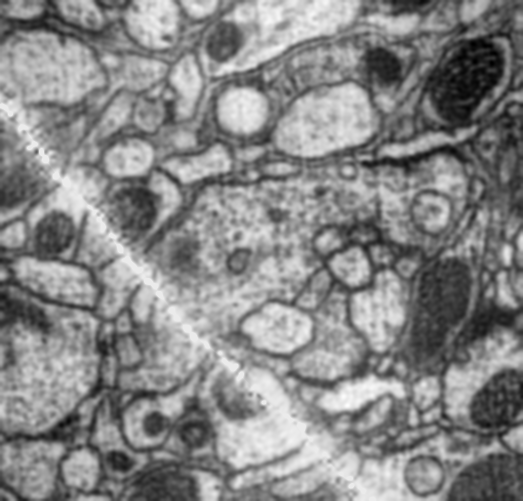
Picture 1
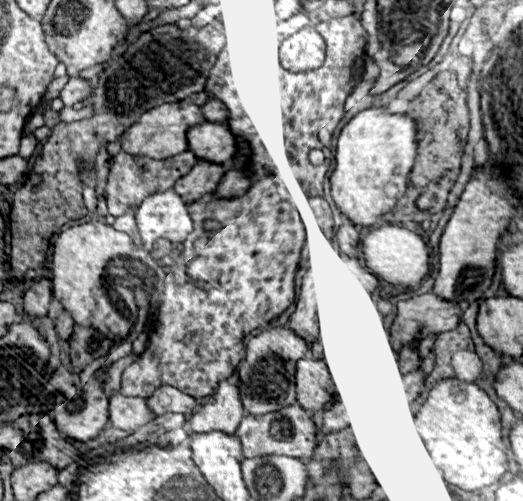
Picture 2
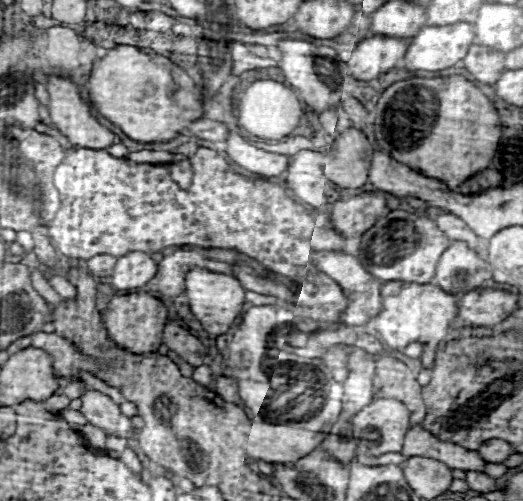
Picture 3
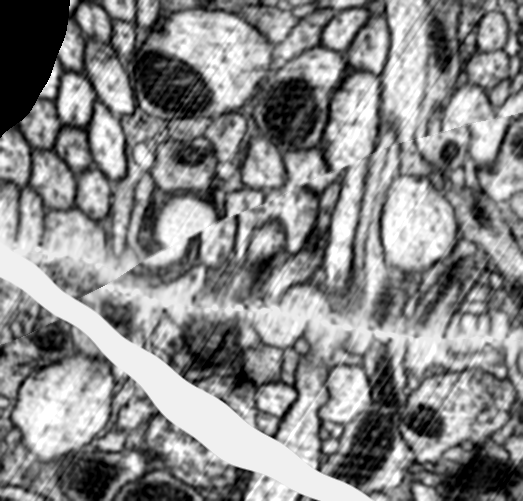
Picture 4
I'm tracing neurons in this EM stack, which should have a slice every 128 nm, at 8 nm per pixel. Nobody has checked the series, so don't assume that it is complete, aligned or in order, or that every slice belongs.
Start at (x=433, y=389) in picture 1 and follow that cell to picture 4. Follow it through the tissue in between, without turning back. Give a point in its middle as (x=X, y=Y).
(x=467, y=405)

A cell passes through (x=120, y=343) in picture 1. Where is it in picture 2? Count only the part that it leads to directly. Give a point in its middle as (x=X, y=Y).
(x=131, y=413)

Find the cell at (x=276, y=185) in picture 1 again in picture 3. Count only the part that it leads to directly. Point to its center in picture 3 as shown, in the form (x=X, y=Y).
(x=108, y=206)

